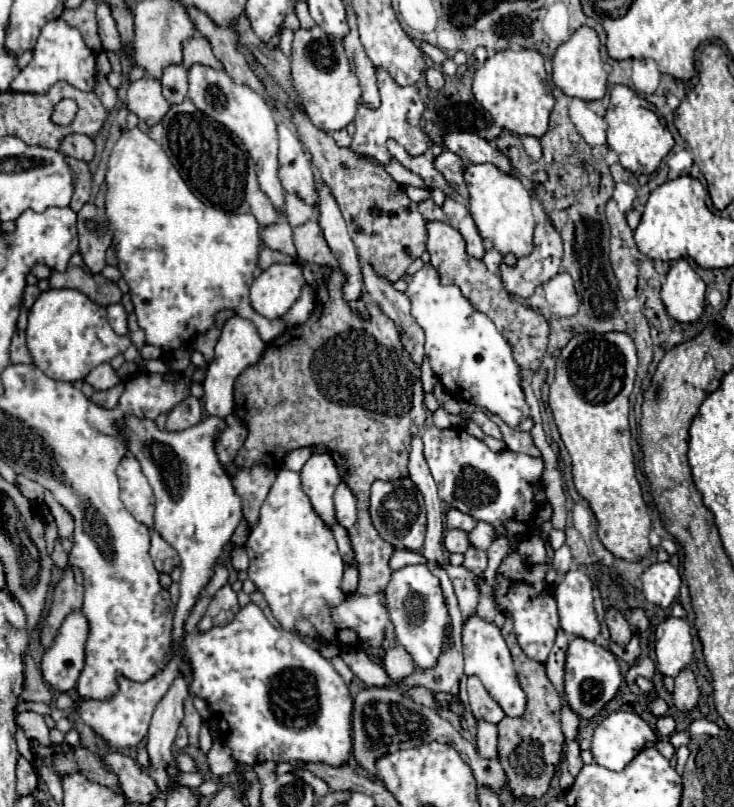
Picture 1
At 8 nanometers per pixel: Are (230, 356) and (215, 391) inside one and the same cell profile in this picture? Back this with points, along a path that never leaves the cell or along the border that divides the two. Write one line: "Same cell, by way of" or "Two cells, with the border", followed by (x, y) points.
Same cell, by way of (221, 374)

